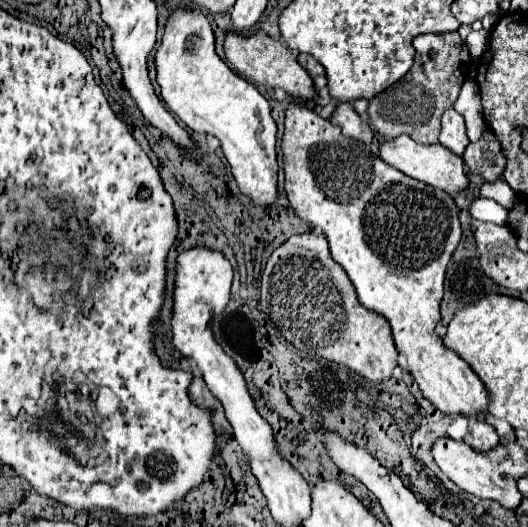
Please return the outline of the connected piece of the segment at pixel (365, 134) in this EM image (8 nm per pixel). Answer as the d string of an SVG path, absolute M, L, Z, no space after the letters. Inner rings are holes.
M344 102L344 104L338 104L330 122L334 126L338 126L342 130L344 136L348 138L354 138L354 140L360 140L364 144L370 144L374 134L372 134L372 128L360 120L360 116L356 114L352 102Z

